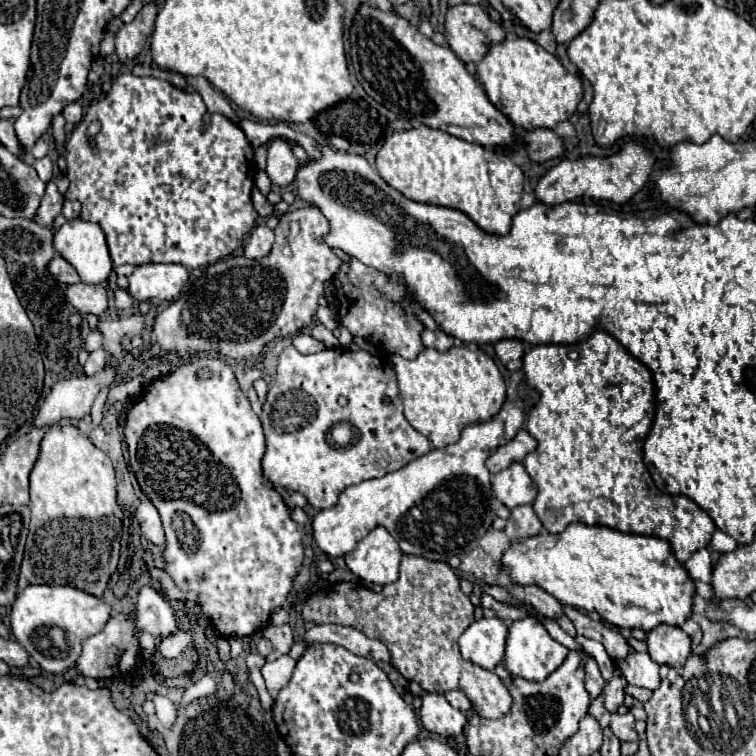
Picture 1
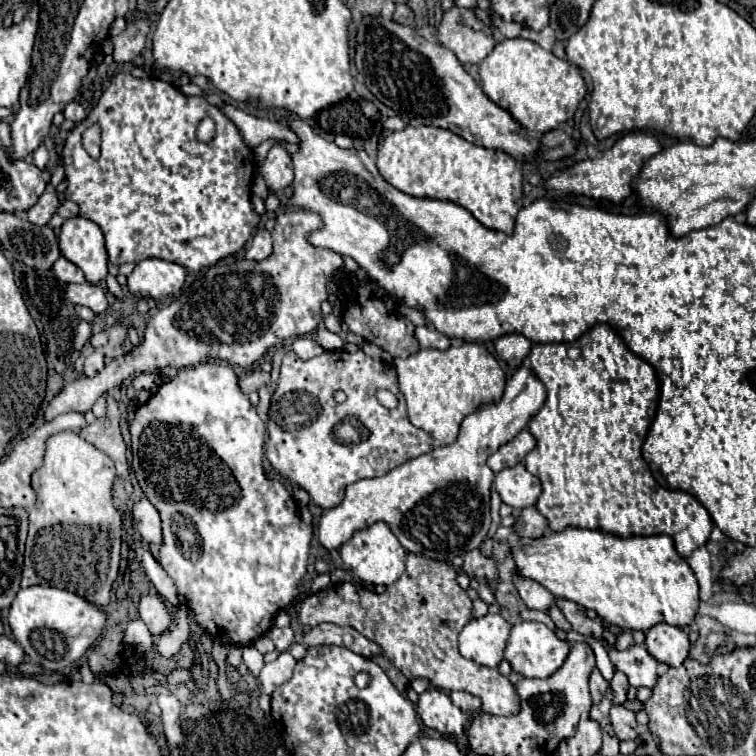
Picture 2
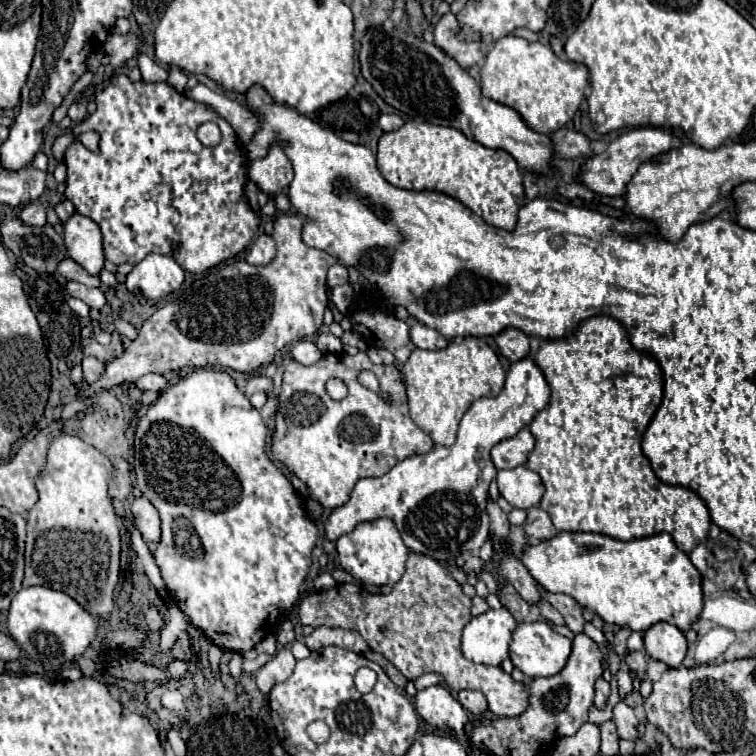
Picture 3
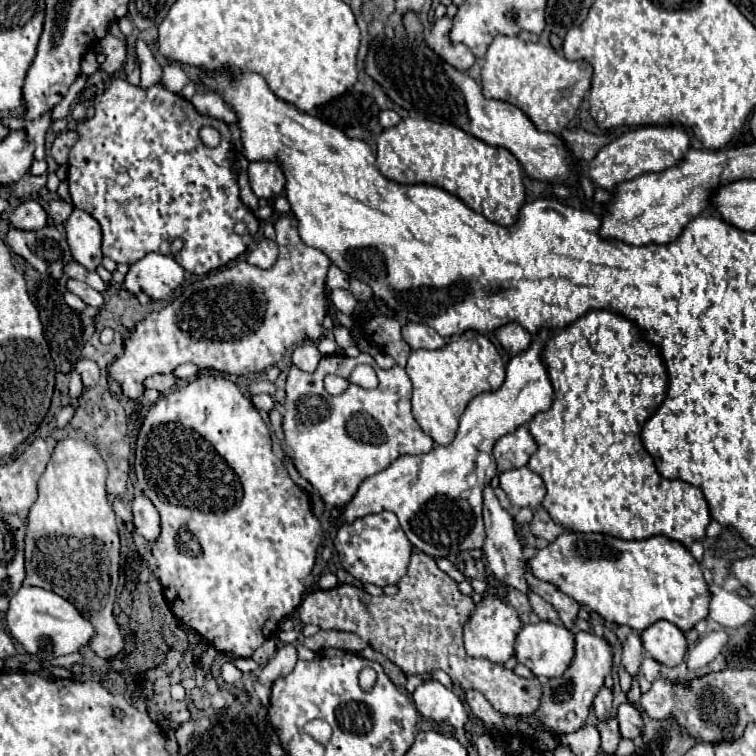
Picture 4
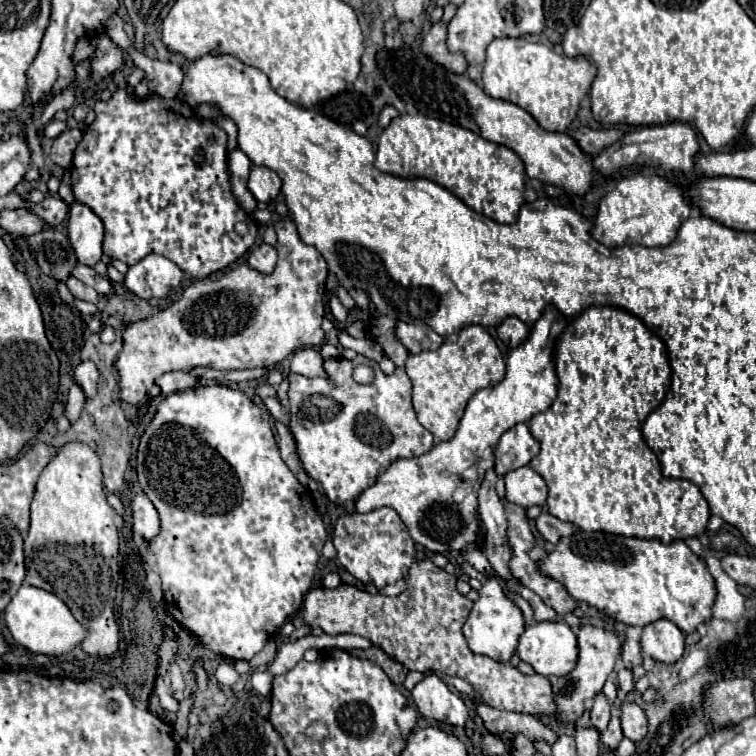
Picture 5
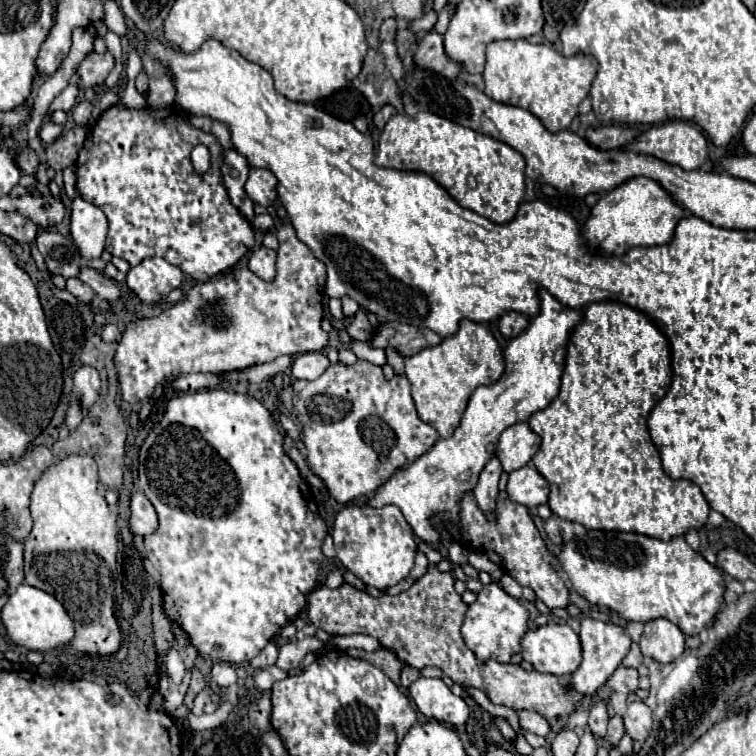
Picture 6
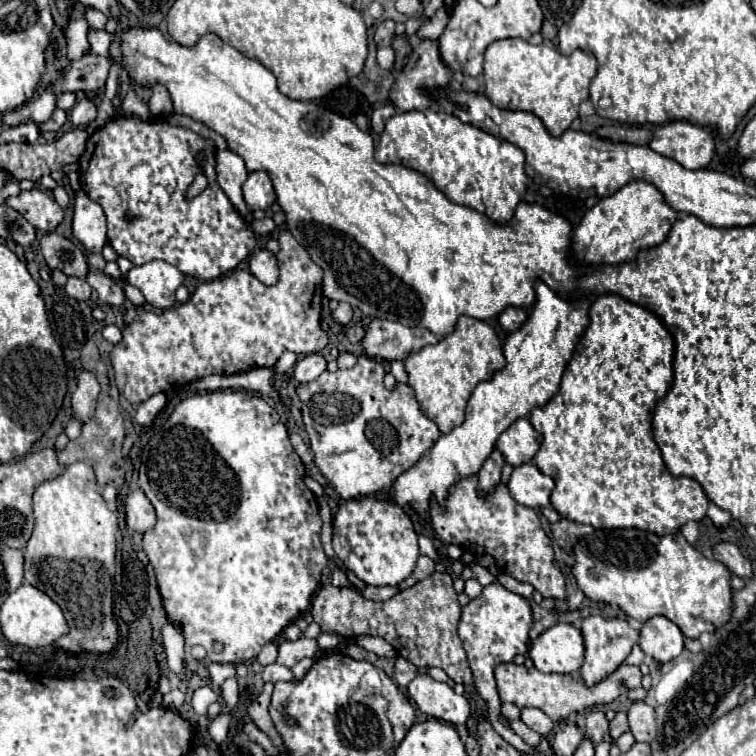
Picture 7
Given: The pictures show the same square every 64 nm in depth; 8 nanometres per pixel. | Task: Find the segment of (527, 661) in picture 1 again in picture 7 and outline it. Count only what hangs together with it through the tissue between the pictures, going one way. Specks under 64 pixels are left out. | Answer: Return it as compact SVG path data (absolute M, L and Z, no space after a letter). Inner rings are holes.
M558 622L530 644L530 658L540 672L574 674L584 664L584 636L572 624Z

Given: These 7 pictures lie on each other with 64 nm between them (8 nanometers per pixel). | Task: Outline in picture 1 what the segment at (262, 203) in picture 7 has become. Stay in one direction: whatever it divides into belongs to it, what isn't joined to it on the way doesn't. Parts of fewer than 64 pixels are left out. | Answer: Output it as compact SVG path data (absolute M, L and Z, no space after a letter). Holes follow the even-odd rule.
M276 138L270 142L268 148L268 166L266 166L266 174L272 180L274 186L288 186L298 170L298 160L292 154L292 146L290 142Z

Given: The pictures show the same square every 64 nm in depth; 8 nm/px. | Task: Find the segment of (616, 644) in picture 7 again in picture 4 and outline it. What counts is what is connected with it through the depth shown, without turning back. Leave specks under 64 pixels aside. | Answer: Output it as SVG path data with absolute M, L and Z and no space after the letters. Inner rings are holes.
M576 632L574 662L562 676L544 682L542 704L536 712L536 716L542 720L542 728L548 728L556 734L568 734L584 726L596 692L600 692L600 688L604 686L604 678L612 672L612 656L614 652L606 638L594 632Z

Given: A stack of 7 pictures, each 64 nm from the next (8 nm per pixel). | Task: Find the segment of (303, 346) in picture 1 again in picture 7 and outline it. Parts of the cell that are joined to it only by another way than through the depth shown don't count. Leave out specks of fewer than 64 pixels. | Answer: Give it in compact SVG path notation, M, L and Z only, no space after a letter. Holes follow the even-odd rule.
M306 354L294 366L294 378L300 384L308 384L316 380L326 370L326 360L322 354Z

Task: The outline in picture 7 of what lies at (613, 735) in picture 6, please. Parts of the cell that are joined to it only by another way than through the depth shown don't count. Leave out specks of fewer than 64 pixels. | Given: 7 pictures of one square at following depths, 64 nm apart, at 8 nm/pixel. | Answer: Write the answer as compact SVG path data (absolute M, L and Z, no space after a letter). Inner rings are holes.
M618 712L614 716L614 720L610 722L610 736L612 736L612 740L616 740L624 732L628 732L628 718L626 718L626 712Z

